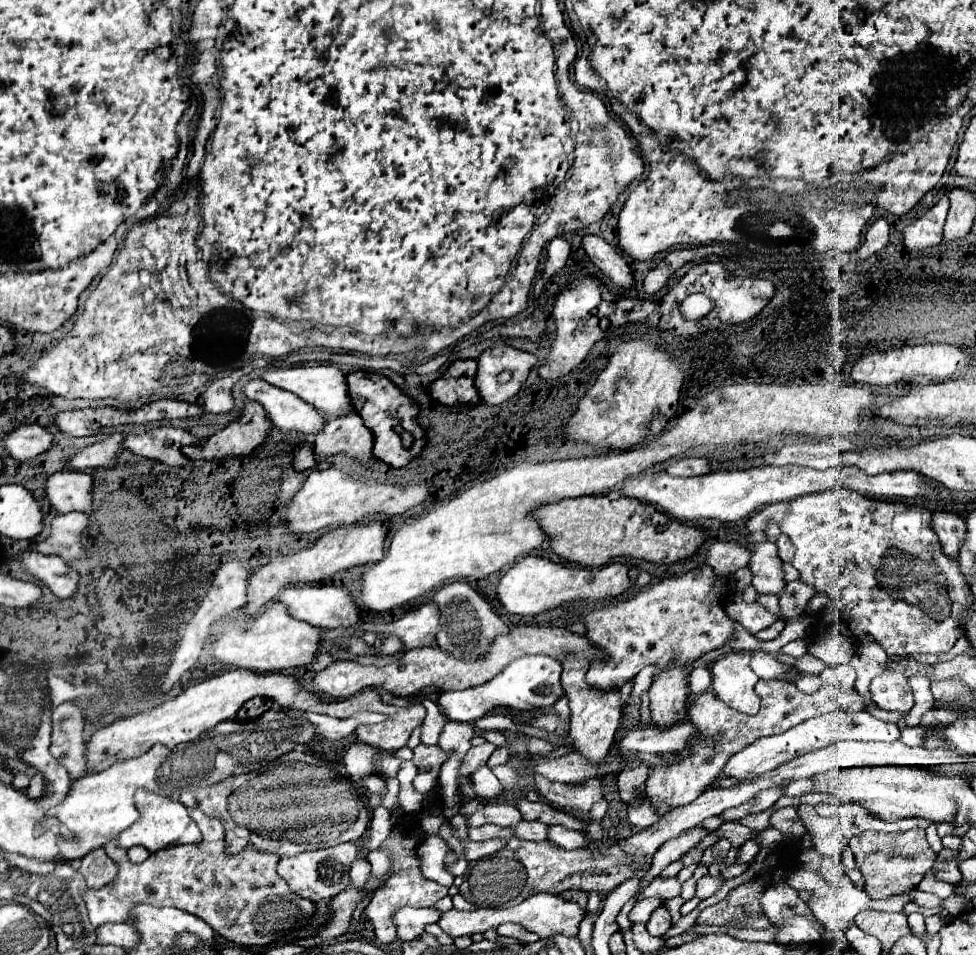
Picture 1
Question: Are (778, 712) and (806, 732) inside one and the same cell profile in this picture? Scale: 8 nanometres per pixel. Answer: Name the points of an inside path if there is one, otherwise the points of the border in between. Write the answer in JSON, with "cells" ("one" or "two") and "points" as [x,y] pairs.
{"cells":"two","points":[[793,728],[797,725],[800,725],[801,723],[804,723],[805,721],[807,721],[807,719],[810,719]]}

